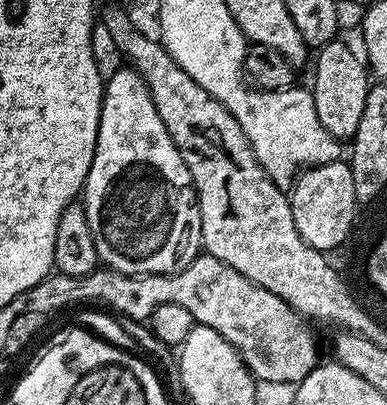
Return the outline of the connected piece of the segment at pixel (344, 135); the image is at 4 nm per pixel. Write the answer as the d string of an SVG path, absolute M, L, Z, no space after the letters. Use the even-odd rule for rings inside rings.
M339 37L330 39L314 52L315 84L310 84L309 90L321 125L325 125L325 129L334 139L350 141L357 133L357 125L361 125L361 113L365 113L369 71L364 60L360 56L359 60L354 49L341 40Z

